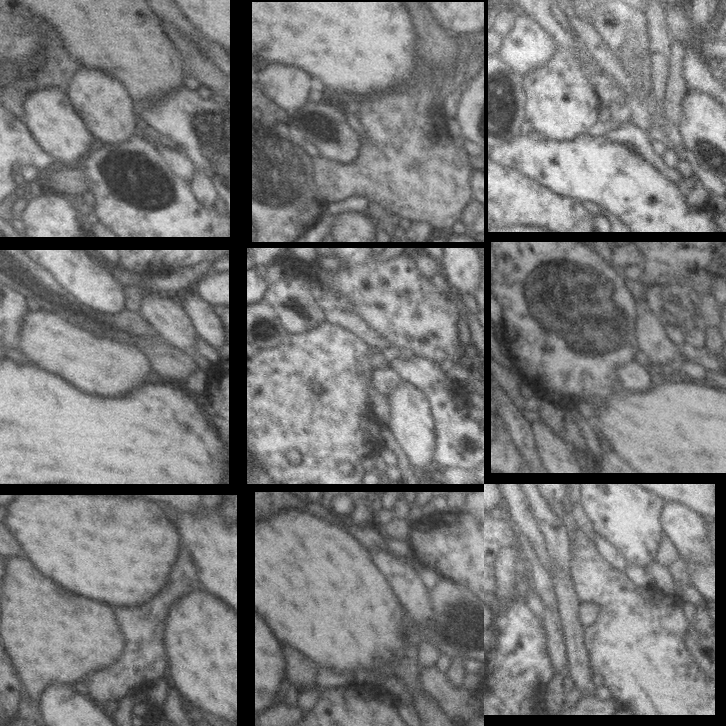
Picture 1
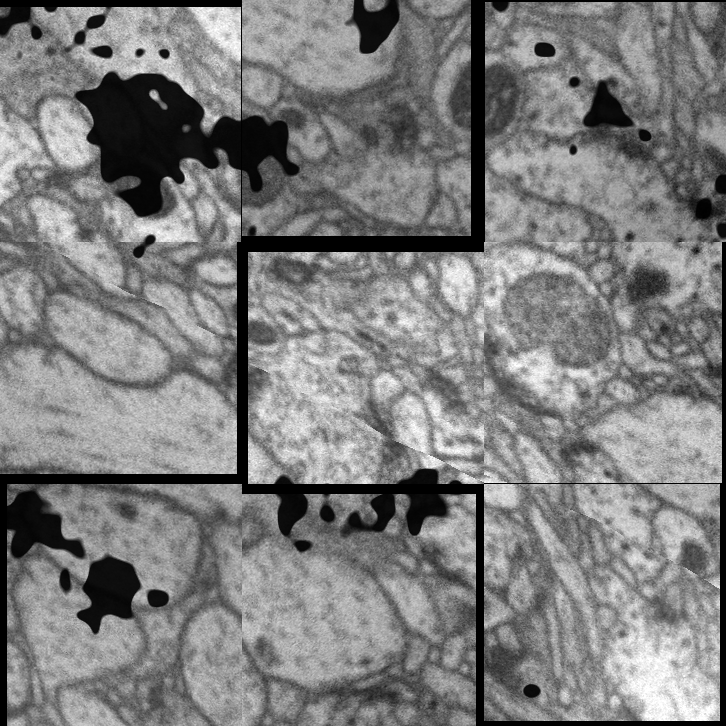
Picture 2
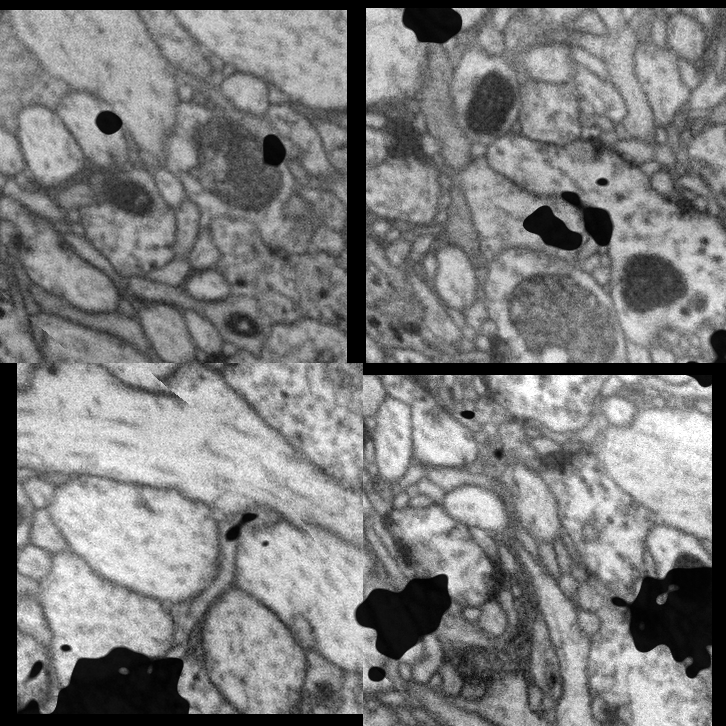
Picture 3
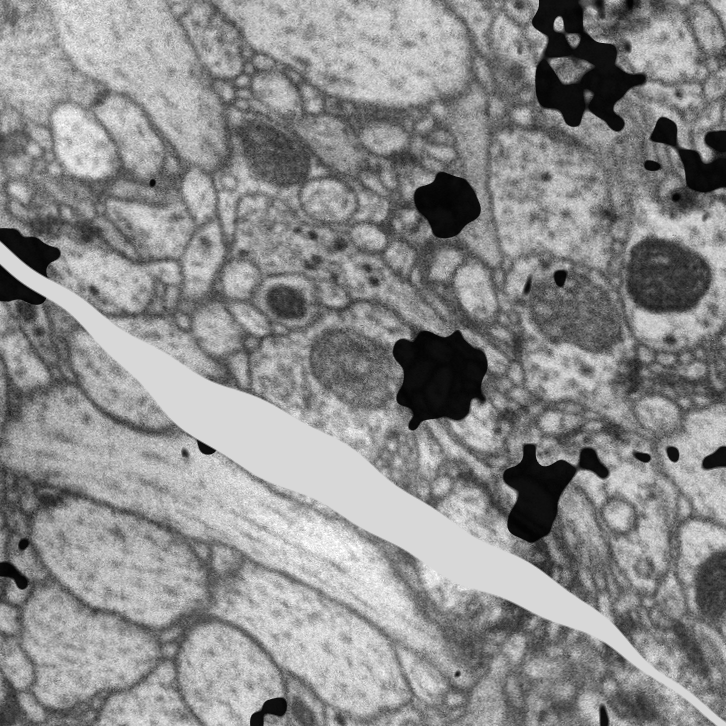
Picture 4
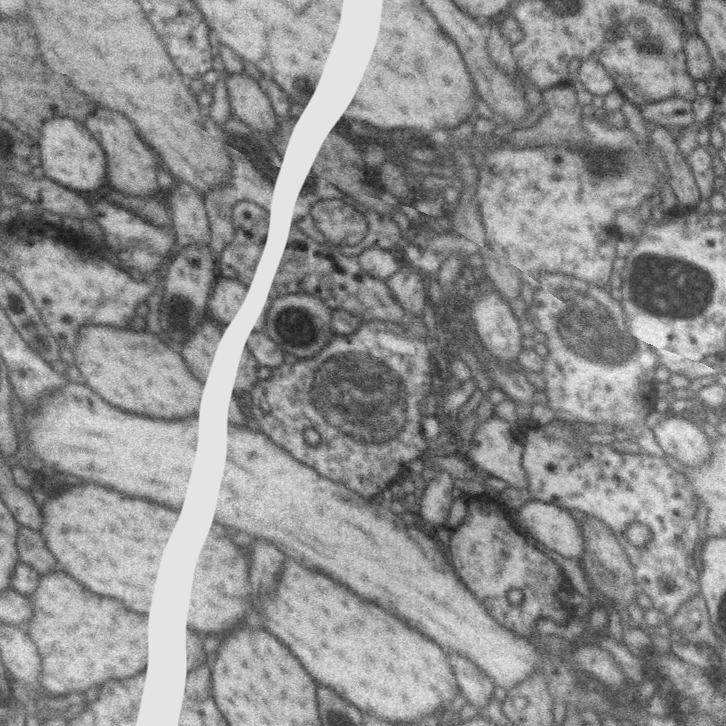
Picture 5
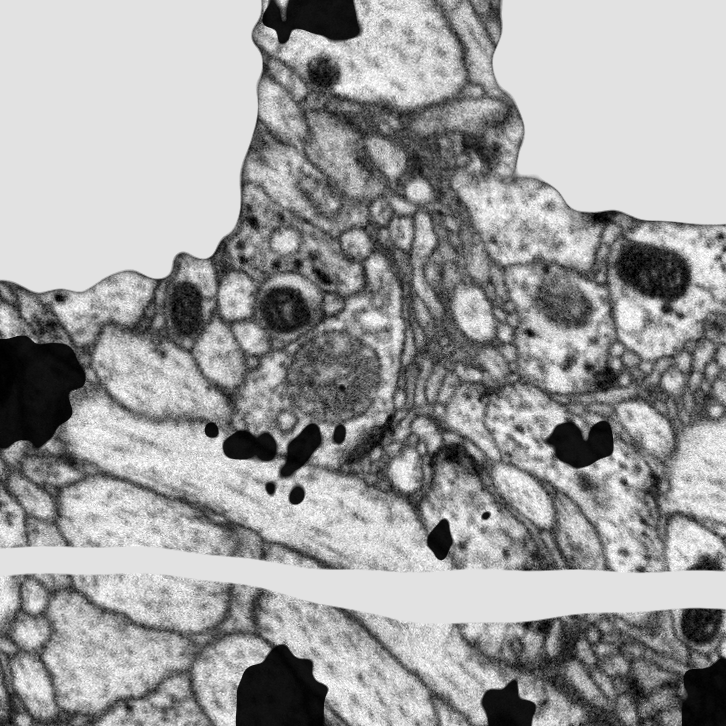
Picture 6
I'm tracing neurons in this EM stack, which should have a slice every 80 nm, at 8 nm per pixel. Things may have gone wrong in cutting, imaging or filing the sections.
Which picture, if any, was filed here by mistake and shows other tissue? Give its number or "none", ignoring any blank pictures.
none

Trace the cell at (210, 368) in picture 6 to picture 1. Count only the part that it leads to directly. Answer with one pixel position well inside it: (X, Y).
(165, 314)

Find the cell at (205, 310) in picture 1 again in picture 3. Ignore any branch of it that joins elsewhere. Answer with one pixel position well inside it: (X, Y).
(205, 336)

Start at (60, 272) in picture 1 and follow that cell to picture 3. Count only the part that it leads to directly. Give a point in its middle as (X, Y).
(52, 265)

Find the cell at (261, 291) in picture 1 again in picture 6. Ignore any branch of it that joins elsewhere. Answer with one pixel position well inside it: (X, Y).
(236, 297)

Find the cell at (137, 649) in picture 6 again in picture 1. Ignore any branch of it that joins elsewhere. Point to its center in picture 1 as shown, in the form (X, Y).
(54, 637)

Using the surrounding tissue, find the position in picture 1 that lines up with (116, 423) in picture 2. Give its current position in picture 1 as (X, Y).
(105, 440)

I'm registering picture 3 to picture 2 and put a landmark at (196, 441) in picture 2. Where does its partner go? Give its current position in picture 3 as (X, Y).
(214, 441)

